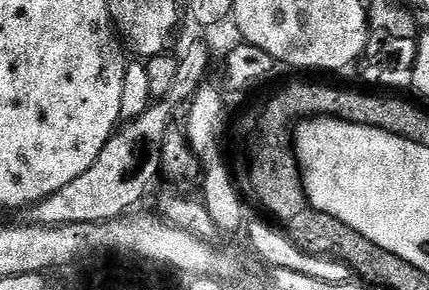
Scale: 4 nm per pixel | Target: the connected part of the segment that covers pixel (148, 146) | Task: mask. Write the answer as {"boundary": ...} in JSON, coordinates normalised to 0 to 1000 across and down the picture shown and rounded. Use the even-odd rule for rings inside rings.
{"boundary":[[[466,141],[443,152],[401,266],[387,334],[373,352],[357,352],[322,407],[282,428],[245,493],[226,555],[205,593],[154,638],[149,652],[72,710],[61,734],[63,759],[89,779],[242,769],[277,755],[310,724],[308,714],[338,679],[368,590],[375,593],[378,503],[387,455],[403,428],[401,403],[415,369],[436,359],[473,297],[487,224],[487,162]]]}

